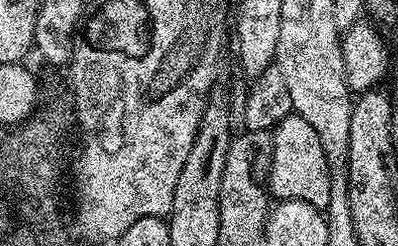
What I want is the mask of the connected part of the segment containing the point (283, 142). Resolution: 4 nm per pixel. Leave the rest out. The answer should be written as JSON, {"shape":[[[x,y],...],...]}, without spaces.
{"shape":[[[287,115],[272,131],[272,163],[268,166],[266,187],[271,198],[276,201],[306,201],[306,205],[314,205],[321,209],[330,205],[330,173],[326,153],[322,153],[322,141],[318,141],[318,133],[314,133],[314,129],[308,122],[302,121],[300,115]]]}

